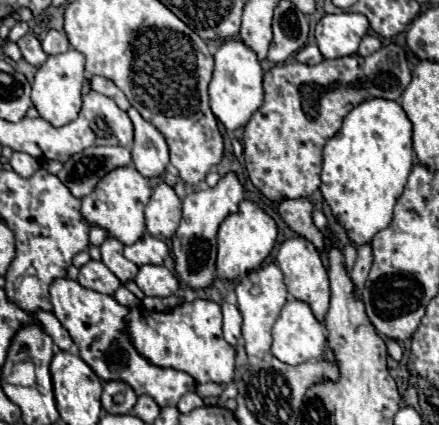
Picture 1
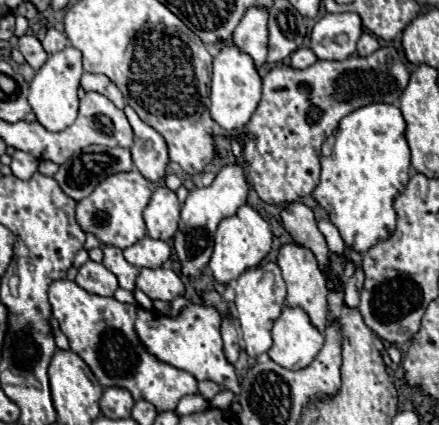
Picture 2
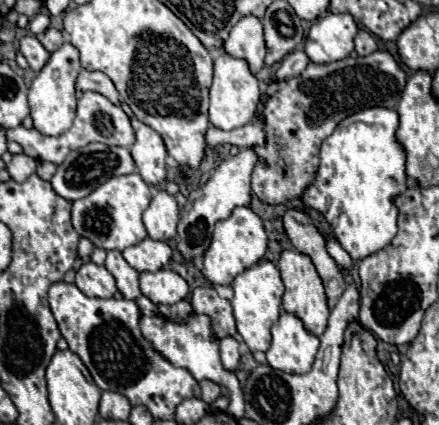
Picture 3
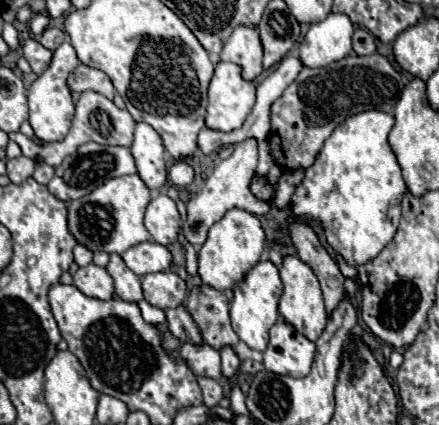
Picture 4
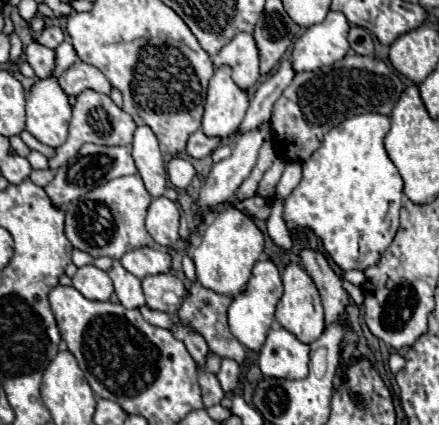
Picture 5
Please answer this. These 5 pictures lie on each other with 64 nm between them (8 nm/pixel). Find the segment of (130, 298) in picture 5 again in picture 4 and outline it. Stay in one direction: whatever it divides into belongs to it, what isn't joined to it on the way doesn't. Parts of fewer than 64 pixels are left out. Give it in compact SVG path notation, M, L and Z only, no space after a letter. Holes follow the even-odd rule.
M118 254L110 256L110 264L106 270L114 278L118 298L122 298L124 302L134 302L134 304L144 298L140 288L140 278L124 264L124 260Z

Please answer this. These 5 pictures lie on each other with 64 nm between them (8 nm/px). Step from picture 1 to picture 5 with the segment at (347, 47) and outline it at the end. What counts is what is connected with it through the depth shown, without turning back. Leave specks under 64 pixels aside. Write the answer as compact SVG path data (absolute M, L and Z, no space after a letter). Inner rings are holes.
M328 12L328 16L320 22L320 24L314 24L310 26L294 44L294 50L292 50L292 70L298 74L298 72L312 72L316 68L322 68L322 66L330 66L338 60L342 60L348 52L350 44L348 44L348 20L342 12Z

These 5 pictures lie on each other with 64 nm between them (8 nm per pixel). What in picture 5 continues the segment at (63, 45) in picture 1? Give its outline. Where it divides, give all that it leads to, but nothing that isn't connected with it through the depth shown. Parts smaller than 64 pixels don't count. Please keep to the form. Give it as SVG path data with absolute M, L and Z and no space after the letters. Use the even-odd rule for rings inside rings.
M48 26L36 36L36 42L46 48L56 48L62 40L64 40L64 32L58 26Z

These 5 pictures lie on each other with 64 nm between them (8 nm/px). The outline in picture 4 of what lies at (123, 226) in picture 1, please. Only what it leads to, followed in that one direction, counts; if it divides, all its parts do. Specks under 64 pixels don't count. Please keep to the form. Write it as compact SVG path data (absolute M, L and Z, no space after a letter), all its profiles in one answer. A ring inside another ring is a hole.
M138 174L118 176L118 178L112 178L106 184L98 186L88 196L70 202L68 228L70 228L72 236L76 238L76 242L86 246L92 252L122 254L134 244L150 240L150 234L143 223L148 202L150 202L150 190L146 188L146 184L140 180Z

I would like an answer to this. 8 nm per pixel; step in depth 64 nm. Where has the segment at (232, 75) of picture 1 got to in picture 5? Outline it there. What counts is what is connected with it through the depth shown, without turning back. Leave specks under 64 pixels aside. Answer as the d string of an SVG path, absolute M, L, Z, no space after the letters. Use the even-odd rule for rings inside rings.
M216 68L206 94L202 132L222 140L234 136L240 128L240 122L244 120L248 106L248 94L232 82L230 68Z

